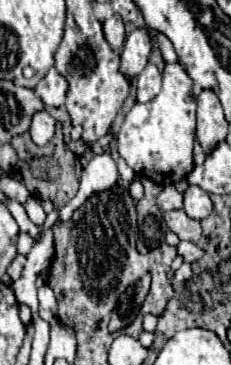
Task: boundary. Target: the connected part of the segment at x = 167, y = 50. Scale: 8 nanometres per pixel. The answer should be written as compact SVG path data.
M156 32L156 37L158 39L158 46L164 61L168 63L177 62L178 56L170 40L164 34L161 34L160 32Z

